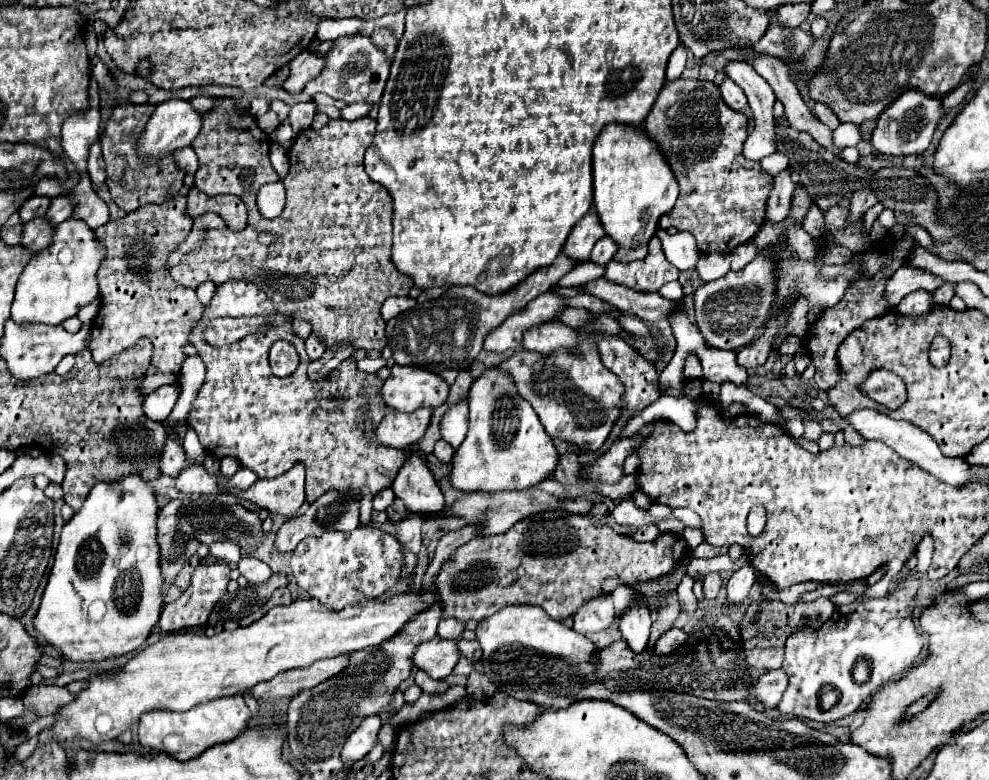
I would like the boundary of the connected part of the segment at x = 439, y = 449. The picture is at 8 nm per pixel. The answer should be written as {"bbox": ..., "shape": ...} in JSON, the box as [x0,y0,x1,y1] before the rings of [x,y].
{"bbox":[434,440,454,464],"shape":[[[440,440],[440,442],[436,444],[436,448],[434,448],[434,456],[436,456],[440,462],[448,464],[448,462],[452,460],[452,456],[454,456],[454,448],[452,448],[450,444],[446,444],[444,440]]]}

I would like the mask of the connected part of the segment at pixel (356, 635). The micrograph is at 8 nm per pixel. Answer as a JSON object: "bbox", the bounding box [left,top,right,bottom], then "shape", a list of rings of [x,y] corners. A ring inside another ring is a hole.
{"bbox":[40,590,434,744],"shape":[[[408,590],[386,602],[364,600],[344,610],[334,610],[310,598],[276,606],[250,626],[236,628],[234,632],[222,630],[212,638],[196,634],[164,636],[156,644],[140,650],[118,674],[88,678],[88,688],[58,712],[60,720],[42,732],[40,744],[50,740],[72,742],[74,738],[86,738],[90,742],[114,740],[124,730],[130,730],[140,714],[148,710],[168,708],[184,712],[222,696],[242,694],[280,672],[310,666],[316,660],[352,654],[366,646],[378,646],[396,636],[416,614],[432,604],[434,596],[422,590]]]}

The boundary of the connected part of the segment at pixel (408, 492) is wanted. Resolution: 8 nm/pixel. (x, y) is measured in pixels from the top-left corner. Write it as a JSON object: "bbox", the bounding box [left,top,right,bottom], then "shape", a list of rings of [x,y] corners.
{"bbox":[392,452,444,516],"shape":[[[422,452],[410,456],[404,470],[398,472],[392,490],[400,498],[410,514],[430,516],[444,510],[444,496],[438,488],[432,472],[426,466]]]}

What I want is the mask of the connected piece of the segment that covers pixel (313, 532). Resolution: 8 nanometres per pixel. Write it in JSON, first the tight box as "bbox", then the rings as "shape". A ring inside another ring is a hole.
{"bbox":[276,488,360,552],"shape":[[[336,488],[324,492],[324,496],[320,496],[318,500],[314,500],[310,504],[310,510],[306,510],[306,514],[294,516],[282,524],[282,528],[276,534],[276,550],[292,552],[298,546],[298,542],[308,536],[320,536],[328,530],[346,530],[348,532],[348,530],[358,528],[358,512],[360,512],[358,504],[360,504],[360,494],[338,492]]]}

